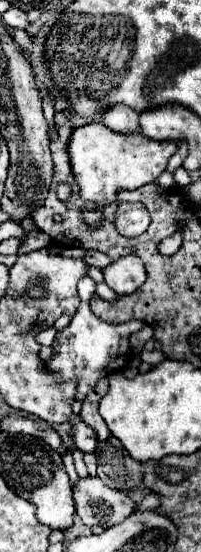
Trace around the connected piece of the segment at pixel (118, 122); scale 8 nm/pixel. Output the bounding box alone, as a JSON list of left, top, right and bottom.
[101,107,141,135]

